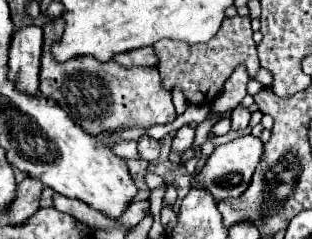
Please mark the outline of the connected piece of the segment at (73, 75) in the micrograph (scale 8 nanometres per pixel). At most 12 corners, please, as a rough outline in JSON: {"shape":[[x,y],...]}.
{"shape":[[43,32],[39,90],[89,134],[177,118],[155,68],[91,56],[55,62]]}

